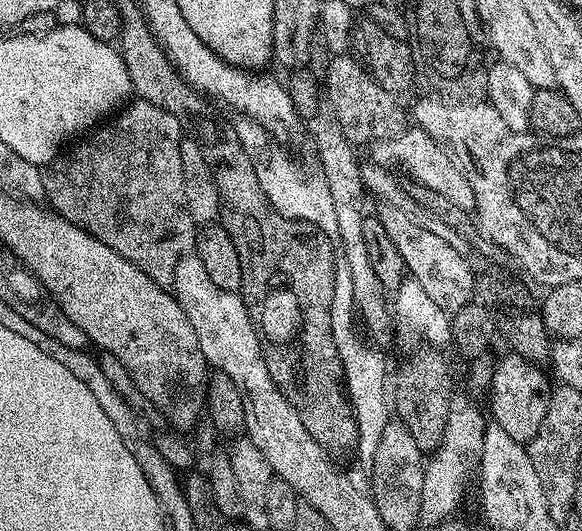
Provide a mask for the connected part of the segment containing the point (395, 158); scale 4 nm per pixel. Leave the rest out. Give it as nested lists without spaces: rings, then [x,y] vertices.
[[[411,125],[403,130],[397,137],[389,137],[373,142],[368,146],[370,162],[387,170],[396,170],[397,166],[407,171],[420,186],[433,189],[441,193],[455,205],[467,210],[475,206],[475,194],[467,183],[466,170],[448,148],[439,143],[429,133],[425,133],[417,126]]]

